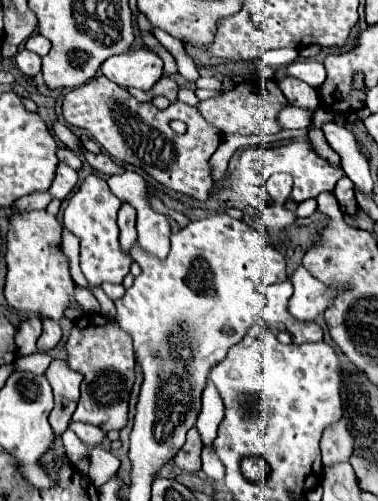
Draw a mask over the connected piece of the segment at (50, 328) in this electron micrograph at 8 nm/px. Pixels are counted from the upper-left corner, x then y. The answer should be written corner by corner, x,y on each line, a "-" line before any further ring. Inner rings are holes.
44,319
42,325
44,325
44,331
42,331
40,339
38,339
38,349
48,351
54,345
58,345
58,341
62,339
62,329
60,329
60,325
56,321
50,321
50,319

